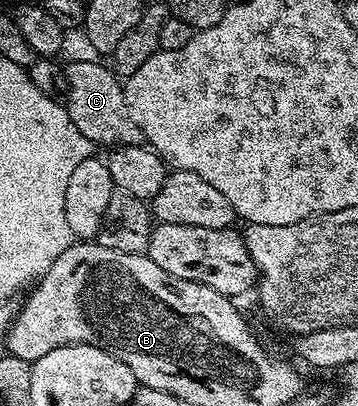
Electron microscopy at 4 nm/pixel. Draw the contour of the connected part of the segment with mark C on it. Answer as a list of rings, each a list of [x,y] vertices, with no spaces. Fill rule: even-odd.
[[[98,61],[65,62],[66,91],[64,104],[72,123],[76,123],[76,131],[88,139],[91,146],[143,144],[144,138],[136,119],[126,106],[126,91],[123,82],[109,64],[101,65]]]

